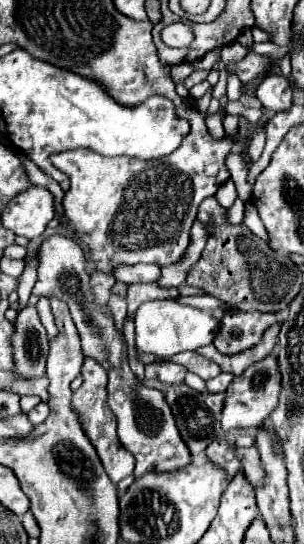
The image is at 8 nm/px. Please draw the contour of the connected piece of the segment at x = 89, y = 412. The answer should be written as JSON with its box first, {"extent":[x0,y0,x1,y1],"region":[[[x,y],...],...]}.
{"extent":[71,357,135,483],"region":[[[85,357],[83,365],[81,367],[82,385],[73,393],[71,397],[71,409],[75,409],[77,413],[77,419],[87,435],[87,439],[91,441],[91,445],[97,449],[97,455],[109,475],[109,479],[113,483],[119,483],[123,477],[131,475],[133,473],[133,465],[135,465],[135,459],[133,455],[119,443],[117,439],[117,421],[115,421],[115,415],[111,413],[109,405],[107,405],[107,371],[90,357]]]}

